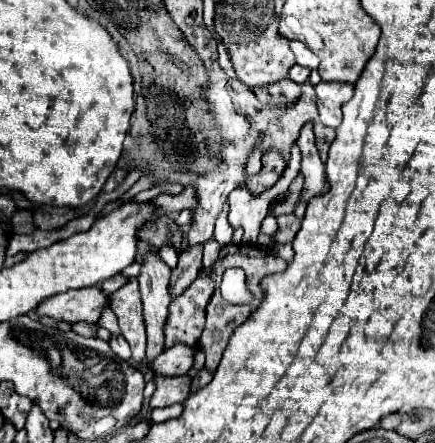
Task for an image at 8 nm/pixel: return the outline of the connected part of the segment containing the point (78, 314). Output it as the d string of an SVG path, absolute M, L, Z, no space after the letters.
M85 287L69 293L59 293L57 297L49 297L49 301L37 307L37 313L55 321L67 321L69 325L79 321L97 323L109 303L109 295L105 295L101 287Z

